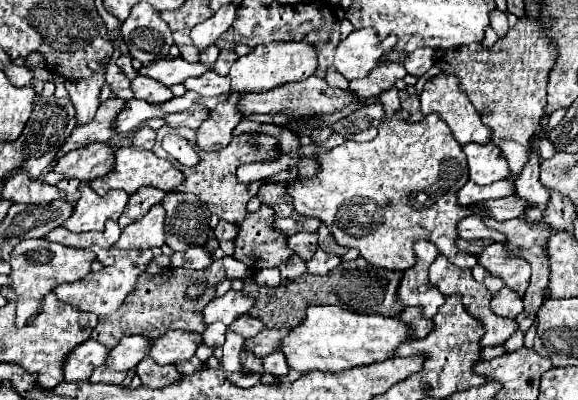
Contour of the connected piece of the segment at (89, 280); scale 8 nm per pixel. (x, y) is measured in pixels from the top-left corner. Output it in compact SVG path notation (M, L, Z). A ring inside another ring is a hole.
M115 250L115 264L111 266L105 266L103 270L99 272L89 272L85 278L77 280L77 282L67 282L67 284L59 284L55 288L55 294L79 308L79 310L87 310L87 312L95 312L95 314L111 314L115 312L123 298L135 288L135 282L137 282L137 276L141 272L145 272L145 266L149 264L149 260L153 258L153 252L151 250Z

